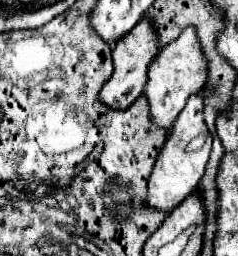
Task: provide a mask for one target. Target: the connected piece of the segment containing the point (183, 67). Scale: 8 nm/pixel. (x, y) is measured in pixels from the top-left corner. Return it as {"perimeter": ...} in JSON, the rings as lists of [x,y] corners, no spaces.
{"perimeter":[[[189,26],[177,40],[165,44],[159,56],[151,62],[149,82],[145,88],[145,96],[151,106],[151,120],[163,128],[171,128],[179,112],[185,108],[187,98],[197,94],[205,84],[207,84],[207,60],[203,56],[195,28]]]}

